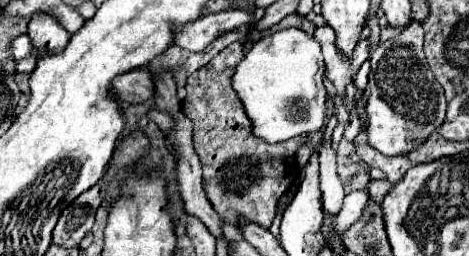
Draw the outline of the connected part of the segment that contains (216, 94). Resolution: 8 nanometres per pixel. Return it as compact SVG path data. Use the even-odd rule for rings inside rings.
M235 41L221 53L217 53L205 67L197 69L187 79L185 85L187 97L183 99L183 113L193 121L193 145L195 153L203 163L203 187L207 191L213 209L229 223L235 223L239 217L245 217L247 221L259 223L261 227L267 229L275 217L277 199L285 191L289 191L297 181L299 175L299 167L295 163L297 149L301 145L319 147L321 131L299 135L295 139L275 145L257 139L253 135L253 123L249 123L241 99L237 99L237 93L231 87L233 71L243 57L245 57L243 45ZM243 165L247 165L255 173L243 175ZM243 179L247 187L245 191L241 191L241 195L237 195L235 183L243 183Z

